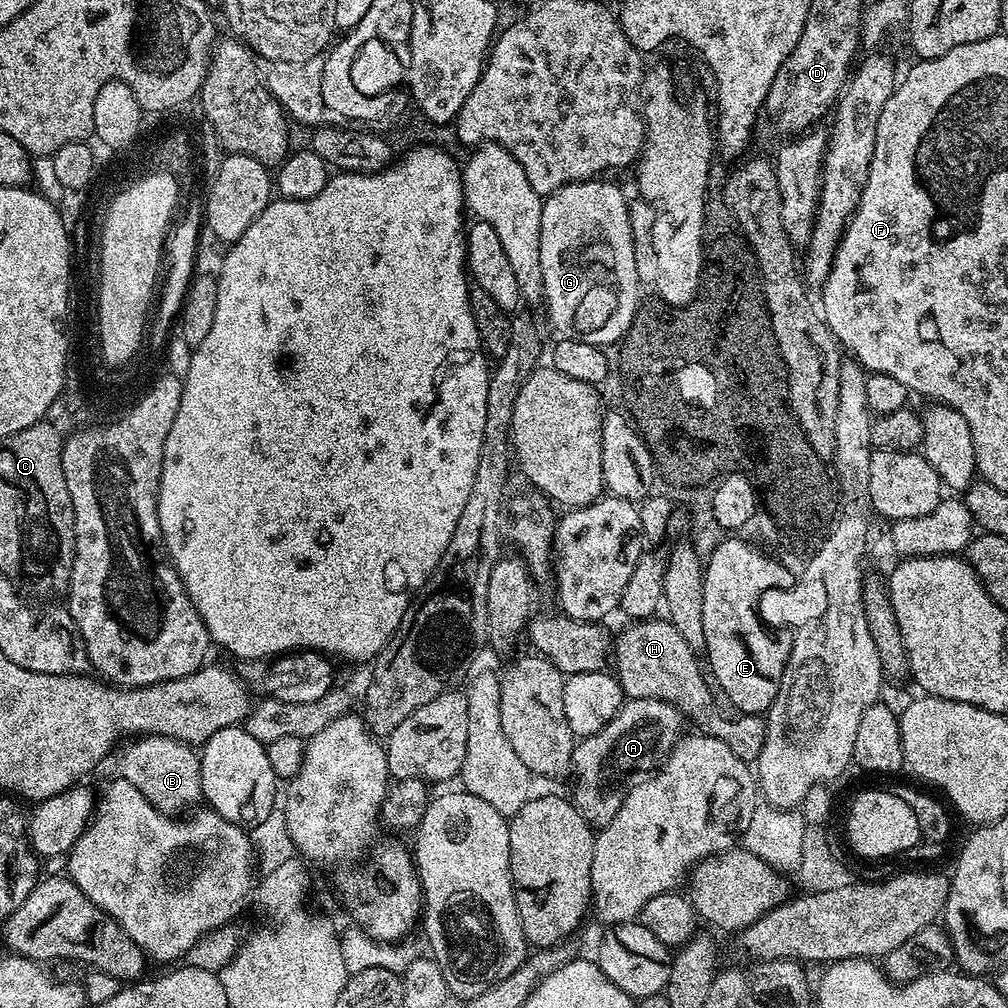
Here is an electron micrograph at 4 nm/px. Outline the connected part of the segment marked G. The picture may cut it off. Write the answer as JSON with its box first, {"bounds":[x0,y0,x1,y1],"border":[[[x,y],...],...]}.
{"bounds":[541,178,641,346],"border":[[[593,178],[590,180],[580,180],[577,184],[567,184],[562,186],[557,192],[544,200],[544,209],[542,210],[542,230],[541,230],[541,270],[542,282],[544,283],[543,303],[548,304],[547,318],[554,325],[562,325],[568,334],[574,333],[575,339],[582,342],[590,342],[601,346],[615,345],[623,340],[628,332],[628,327],[632,324],[636,316],[636,310],[641,303],[640,297],[640,274],[636,270],[636,240],[631,236],[632,216],[628,213],[628,200],[624,197],[624,192],[616,184],[611,184],[608,178]]]}

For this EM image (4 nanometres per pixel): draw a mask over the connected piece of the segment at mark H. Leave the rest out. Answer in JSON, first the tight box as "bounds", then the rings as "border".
{"bounds":[612,618,764,763],"border":[[[649,618],[642,621],[633,621],[627,626],[628,628],[624,629],[620,634],[619,632],[617,633],[613,641],[612,655],[614,675],[625,697],[633,700],[665,701],[667,704],[672,704],[683,713],[685,719],[691,725],[693,723],[697,727],[695,729],[699,735],[718,738],[720,742],[726,743],[726,746],[729,746],[730,750],[738,758],[742,758],[744,763],[755,763],[755,760],[761,754],[761,743],[764,740],[763,717],[757,713],[741,713],[740,715],[733,716],[734,718],[726,720],[714,709],[713,689],[707,677],[705,676],[704,678],[702,674],[702,670],[698,664],[699,657],[697,653],[690,650],[690,646],[687,645],[685,638],[682,637],[682,634],[667,619]]]}

